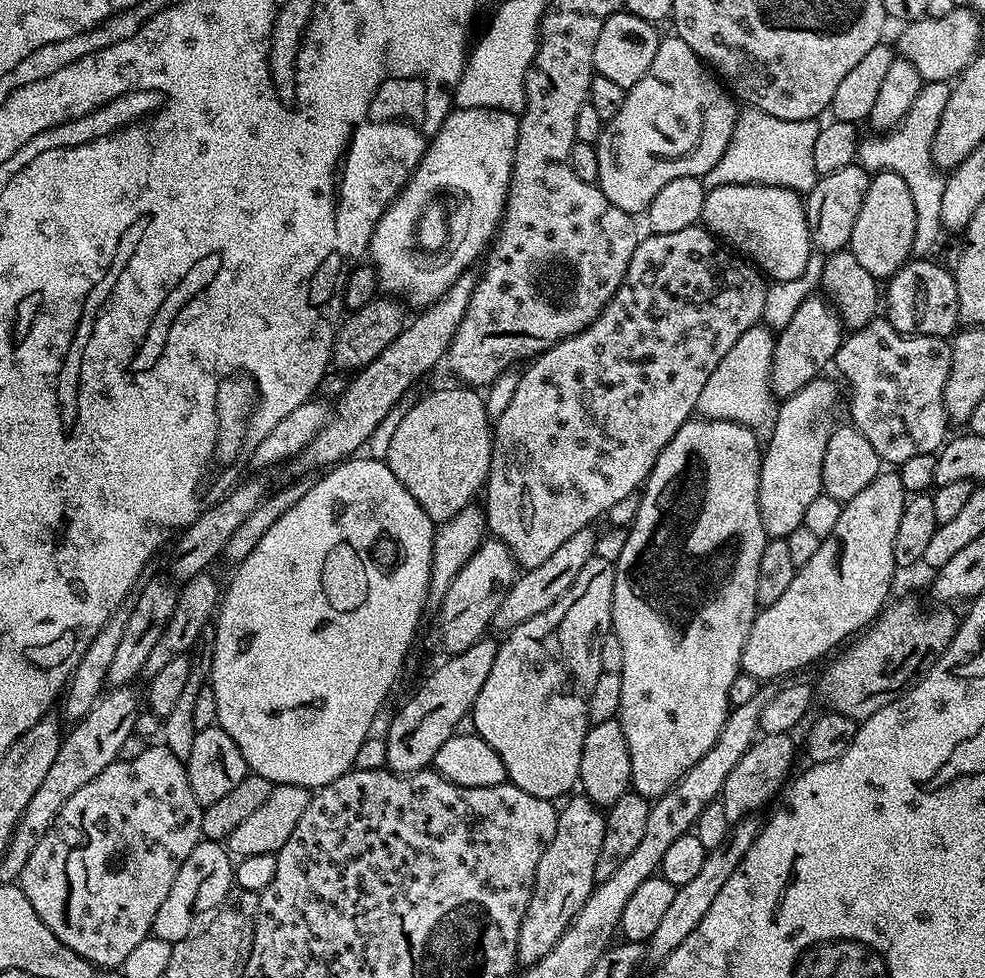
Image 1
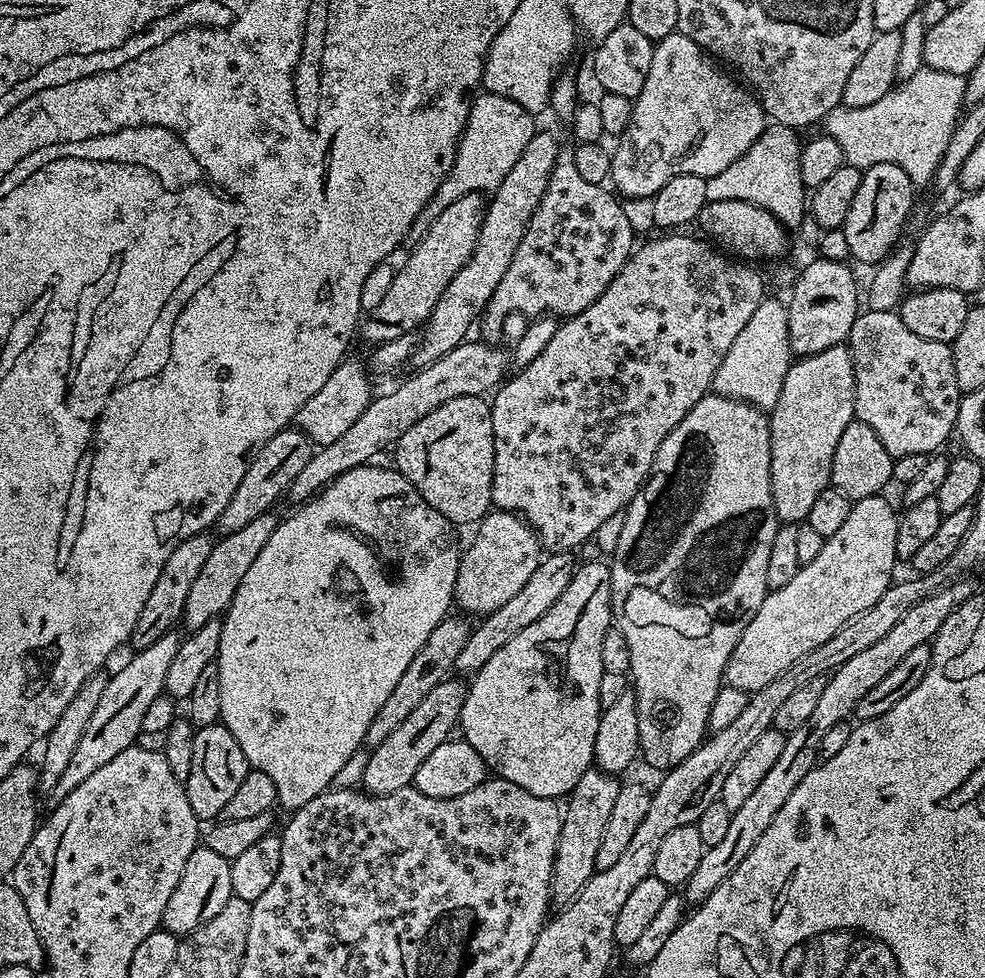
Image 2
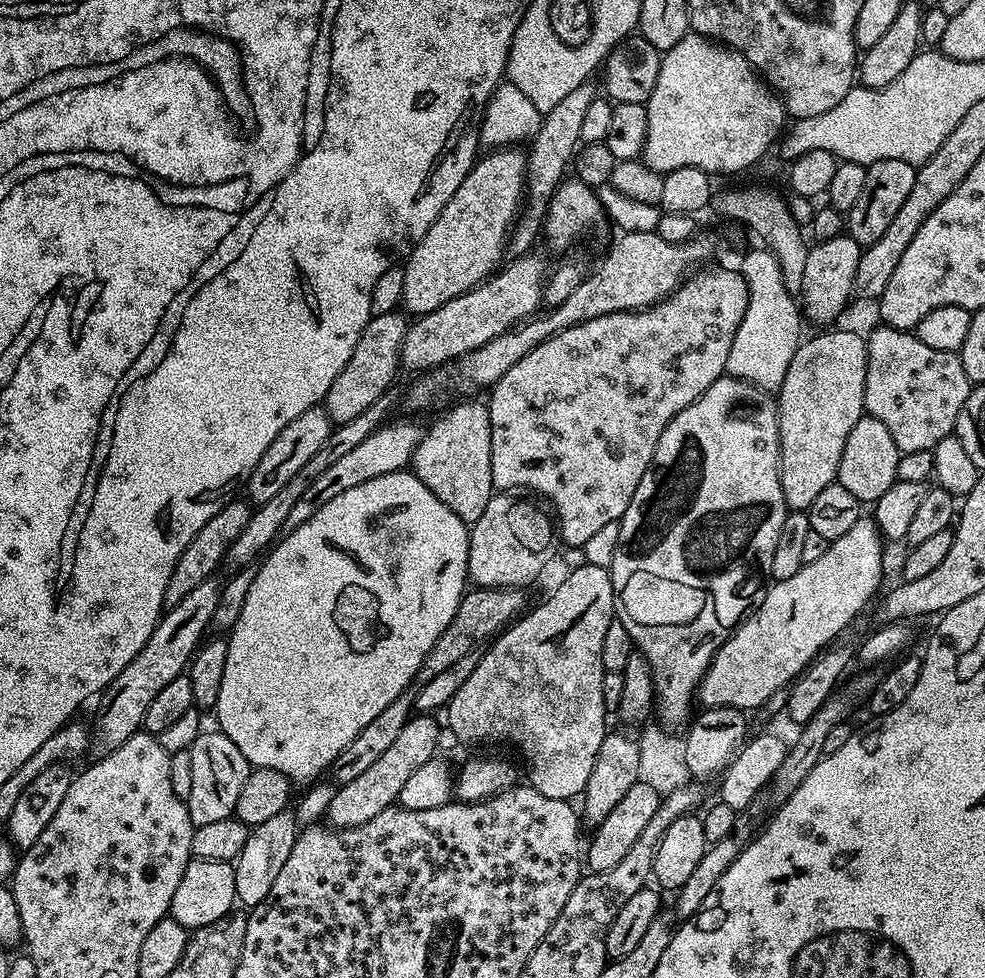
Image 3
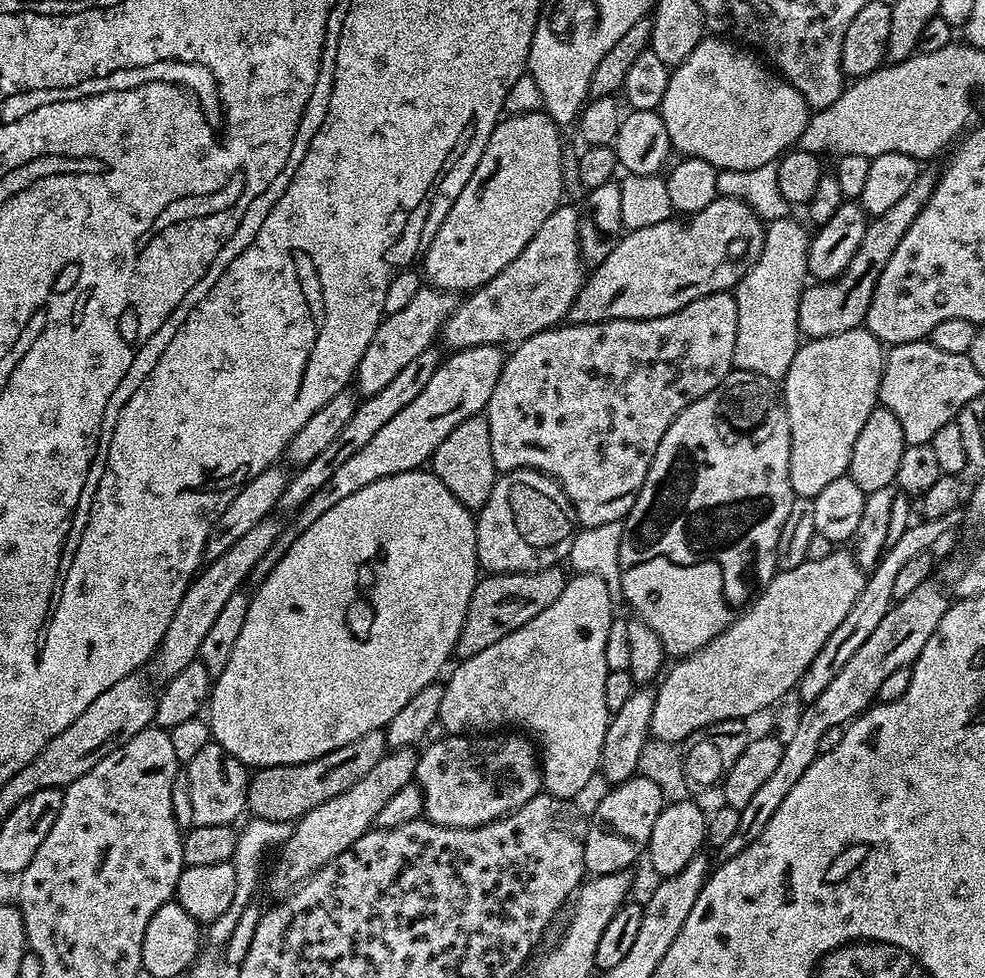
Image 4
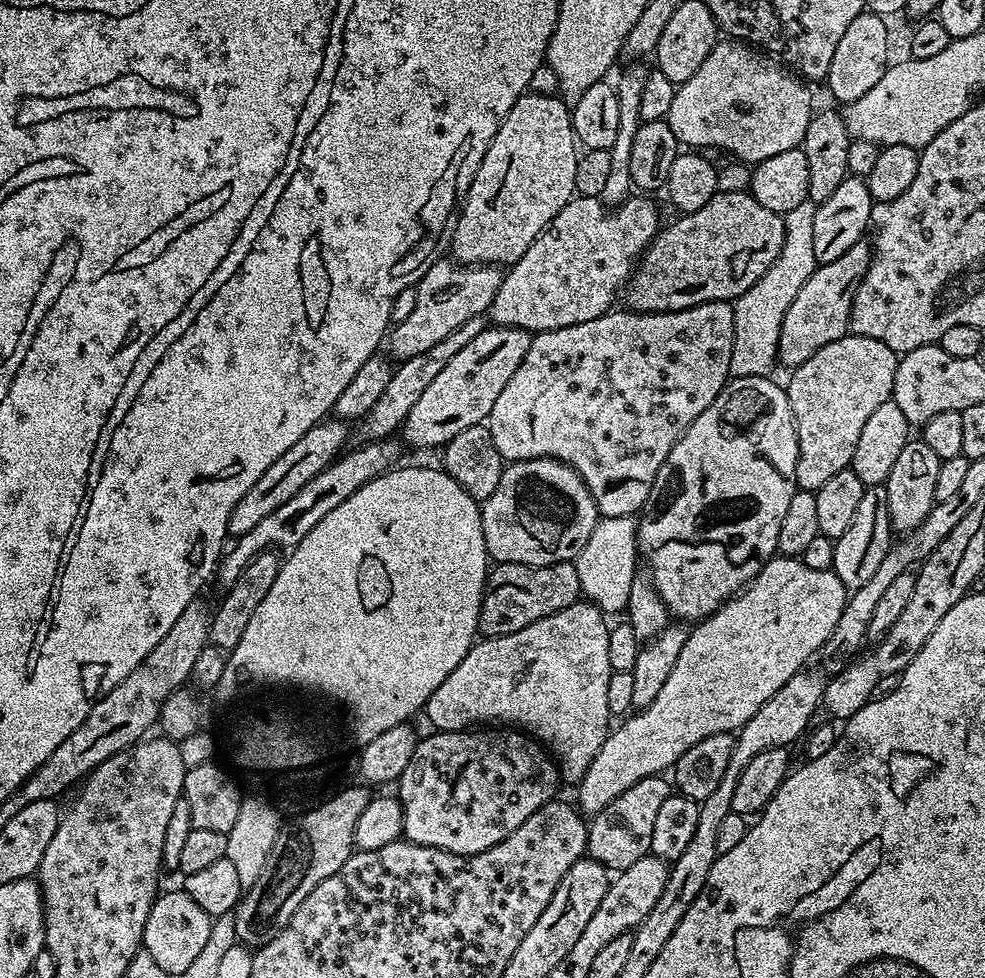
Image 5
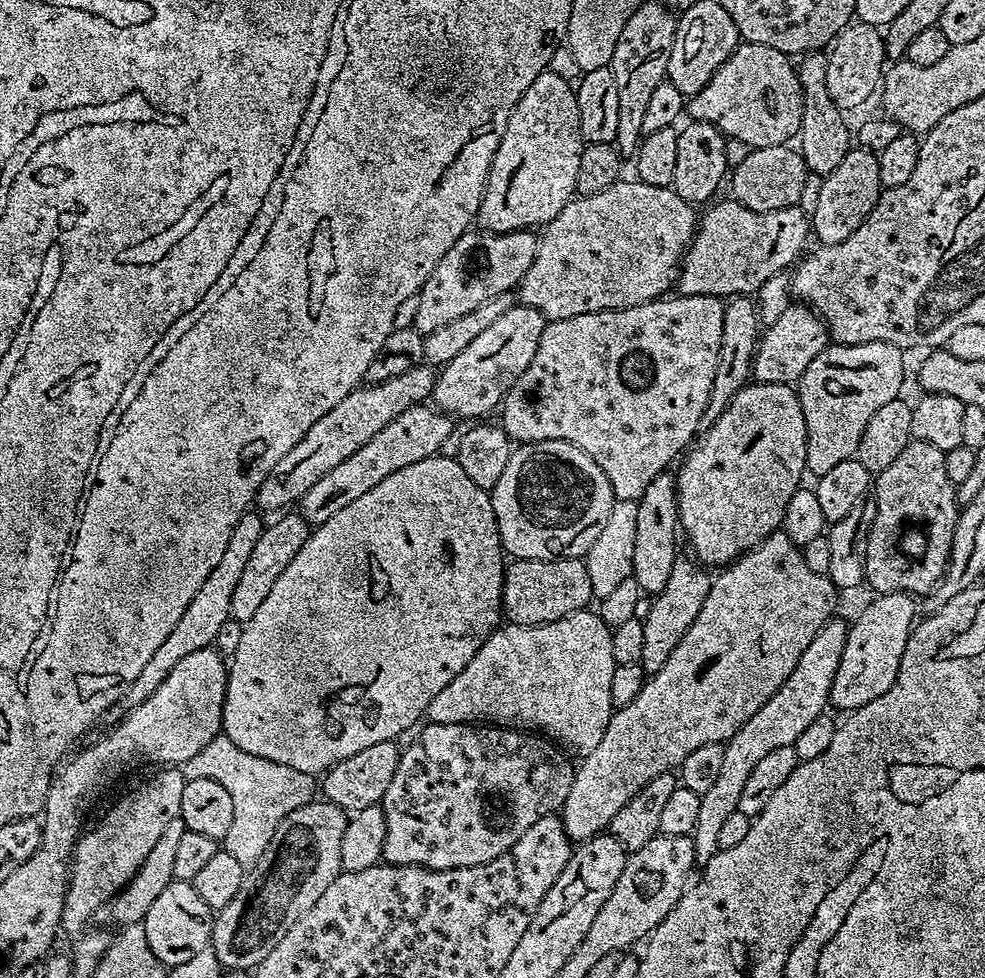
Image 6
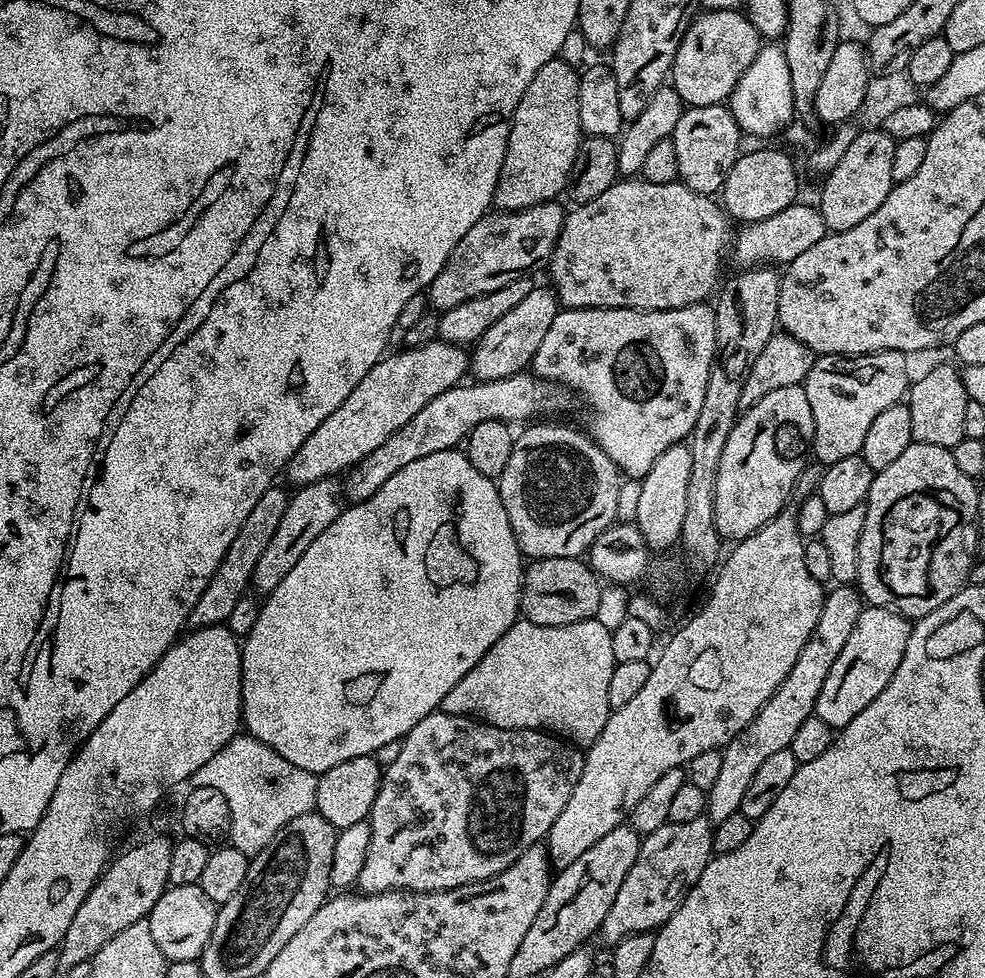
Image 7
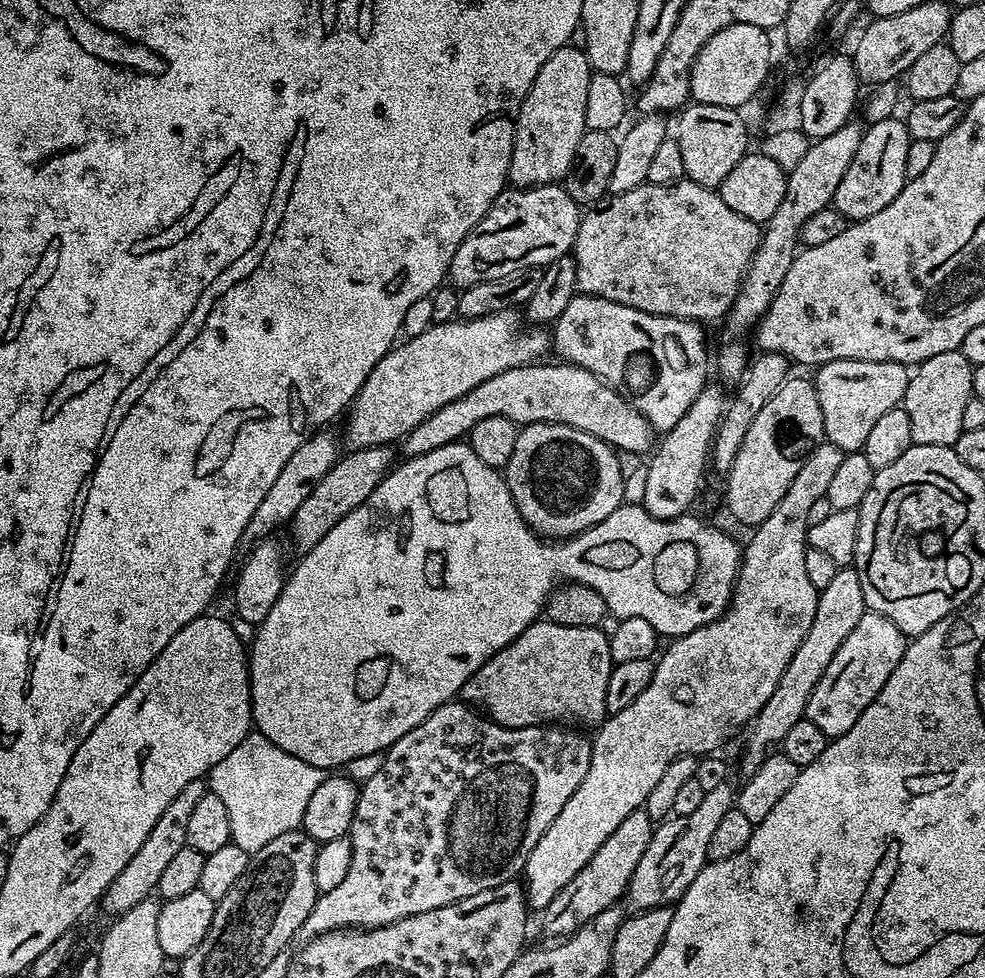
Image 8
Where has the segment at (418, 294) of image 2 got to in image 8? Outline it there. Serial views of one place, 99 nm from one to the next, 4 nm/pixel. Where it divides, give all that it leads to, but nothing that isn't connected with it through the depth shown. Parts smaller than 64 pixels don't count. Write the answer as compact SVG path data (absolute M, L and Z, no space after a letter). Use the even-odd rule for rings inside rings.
M559 48L550 54L550 58L546 58L546 62L542 62L542 70L538 70L538 78L534 78L520 112L516 115L516 133L508 171L508 179L515 187L533 188L539 184L563 181L564 175L570 170L570 162L574 162L574 150L578 150L578 142L582 142L586 131L586 94L590 91L592 74L593 69L582 48Z

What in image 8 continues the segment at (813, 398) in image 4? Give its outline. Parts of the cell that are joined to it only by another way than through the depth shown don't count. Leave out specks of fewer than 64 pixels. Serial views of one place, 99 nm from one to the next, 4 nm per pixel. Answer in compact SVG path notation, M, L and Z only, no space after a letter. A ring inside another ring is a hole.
M857 360L826 362L819 365L815 372L818 406L822 406L824 440L838 446L845 454L861 451L878 418L882 418L886 410L901 407L910 375L909 369L898 362Z

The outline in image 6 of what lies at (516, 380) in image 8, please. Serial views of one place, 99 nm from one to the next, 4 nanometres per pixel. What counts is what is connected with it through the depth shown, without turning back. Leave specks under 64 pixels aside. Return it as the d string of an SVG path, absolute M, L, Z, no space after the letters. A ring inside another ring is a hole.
M425 402L410 406L410 410L402 410L394 422L382 426L366 446L362 446L355 454L350 454L339 466L334 466L298 501L298 511L309 526L326 522L326 518L334 518L338 510L350 506L350 502L362 498L371 488L378 486L382 478L390 478L390 474L403 470L406 466L414 466L414 462L422 462L426 458L437 455L440 448L448 440L452 432L453 417L447 412L437 410L431 403Z

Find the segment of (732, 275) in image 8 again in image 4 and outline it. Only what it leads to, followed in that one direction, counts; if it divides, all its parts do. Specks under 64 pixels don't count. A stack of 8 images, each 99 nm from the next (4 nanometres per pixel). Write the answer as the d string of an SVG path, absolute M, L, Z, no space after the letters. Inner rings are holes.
M561 206L542 222L538 234L526 242L526 250L506 266L490 282L486 282L475 292L467 293L457 303L456 309L450 314L442 329L443 347L448 350L473 348L474 346L515 346L528 340L534 334L544 332L547 328L555 328L567 317L574 298L578 298L578 290L586 279L586 265L580 258L578 246L578 218L579 211L575 207Z

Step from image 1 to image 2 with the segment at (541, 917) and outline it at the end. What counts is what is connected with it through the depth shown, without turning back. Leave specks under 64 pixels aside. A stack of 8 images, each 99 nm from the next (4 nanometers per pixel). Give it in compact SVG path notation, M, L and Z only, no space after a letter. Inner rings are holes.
M593 766L578 778L574 790L567 797L566 803L562 808L562 830L558 838L558 850L554 858L552 867L552 900L557 905L563 906L569 904L586 886L586 882L596 871L596 859L598 858L598 846L602 846L602 834L606 834L606 822L610 822L610 813L614 806L614 798L618 798L618 790L621 781L613 773L602 772L599 768Z

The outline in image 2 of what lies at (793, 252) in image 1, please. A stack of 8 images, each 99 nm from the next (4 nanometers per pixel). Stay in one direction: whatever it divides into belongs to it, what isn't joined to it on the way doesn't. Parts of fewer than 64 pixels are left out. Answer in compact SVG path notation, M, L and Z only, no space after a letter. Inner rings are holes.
M708 202L702 206L698 217L698 225L705 237L725 249L732 248L731 255L744 262L756 260L772 260L776 262L788 248L788 236L783 224L770 214L770 210L762 210L762 206L754 206L750 202Z

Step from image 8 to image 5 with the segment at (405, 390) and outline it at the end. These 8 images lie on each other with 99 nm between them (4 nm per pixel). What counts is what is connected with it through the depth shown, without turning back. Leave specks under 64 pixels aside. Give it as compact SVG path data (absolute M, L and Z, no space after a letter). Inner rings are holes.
M325 418L306 430L306 434L302 434L302 438L298 438L298 442L294 442L294 446L290 446L290 450L286 450L286 454L282 454L282 458L278 458L278 462L274 462L274 466L270 466L270 470L266 470L266 474L262 474L262 478L258 478L250 490L246 490L246 494L242 494L242 502L238 502L230 514L229 537L246 534L246 530L262 522L266 514L274 514L282 502L290 502L290 498L294 498L294 494L298 494L298 490L302 490L310 478L326 470L326 466L341 455L347 440L350 440L349 425L339 418Z

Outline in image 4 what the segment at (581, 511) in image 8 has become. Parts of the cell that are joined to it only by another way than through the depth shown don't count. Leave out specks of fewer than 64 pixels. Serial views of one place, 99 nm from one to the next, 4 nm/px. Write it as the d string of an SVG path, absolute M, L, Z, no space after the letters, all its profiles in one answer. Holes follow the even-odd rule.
M520 468L516 472L505 472L497 479L494 490L490 494L488 501L478 510L475 517L476 522L476 562L485 573L495 574L498 572L540 572L543 568L551 568L559 565L569 555L572 540L578 531L576 517L572 511L572 503L568 500L568 495L562 490L562 486L555 478L546 475L544 472L535 472L529 468Z

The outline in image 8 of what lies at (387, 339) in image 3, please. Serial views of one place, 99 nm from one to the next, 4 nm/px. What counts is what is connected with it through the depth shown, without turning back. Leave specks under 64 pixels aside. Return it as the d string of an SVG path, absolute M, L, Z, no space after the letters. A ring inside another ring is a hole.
M559 183L539 184L533 188L509 187L500 193L500 197L490 206L490 210L466 234L462 246L454 254L448 267L448 276L457 289L463 290L478 282L490 282L490 278L506 278L514 270L527 268L544 268L550 262L569 255L576 244L576 235L582 215L581 205L566 194Z

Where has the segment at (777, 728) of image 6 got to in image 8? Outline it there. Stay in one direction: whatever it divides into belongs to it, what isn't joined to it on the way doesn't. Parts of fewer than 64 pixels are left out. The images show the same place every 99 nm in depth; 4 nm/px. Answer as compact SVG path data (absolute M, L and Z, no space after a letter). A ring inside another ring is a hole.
M837 567L834 579L825 588L819 589L814 610L814 622L810 622L810 630L806 630L806 638L802 638L802 646L798 646L798 650L794 650L794 658L790 658L790 666L786 666L774 694L770 694L770 698L766 698L766 706L762 706L762 710L752 720L750 731L747 733L747 735L749 734L748 741L744 744L744 757L740 760L741 777L752 776L754 770L758 770L758 766L762 766L766 757L779 745L781 740L786 738L788 731L799 720L805 719L806 702L810 702L810 694L814 694L814 686L818 686L822 674L826 674L826 666L830 666L834 654L838 654L838 646L842 646L842 642L846 642L846 637L850 635L850 630L854 630L854 626L858 626L858 618L862 618L864 611L866 611L866 605L862 594L862 578L858 578L855 567Z

